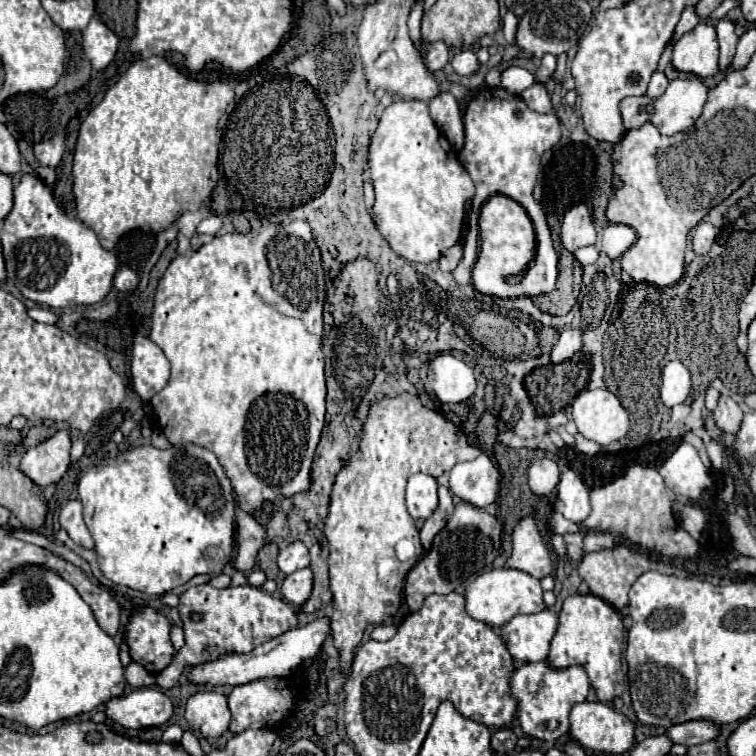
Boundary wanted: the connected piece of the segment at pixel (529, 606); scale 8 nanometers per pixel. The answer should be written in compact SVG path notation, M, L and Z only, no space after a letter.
M498 568L490 570L482 576L478 576L468 588L466 588L466 612L488 626L500 628L506 622L510 622L516 614L532 614L544 610L542 600L542 586L540 580L522 572L522 570L510 570L510 568Z

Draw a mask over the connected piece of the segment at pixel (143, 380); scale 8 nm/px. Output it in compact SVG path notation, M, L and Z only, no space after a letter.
M140 332L132 334L130 374L134 392L144 402L150 402L150 398L160 392L170 378L170 364L162 348Z

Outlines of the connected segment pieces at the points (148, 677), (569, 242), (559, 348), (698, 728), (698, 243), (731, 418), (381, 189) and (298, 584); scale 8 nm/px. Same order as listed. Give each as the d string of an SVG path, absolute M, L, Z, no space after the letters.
M130 662L126 666L126 682L134 688L140 688L140 686L154 686L154 676L138 662Z
M586 204L572 206L564 220L562 220L562 232L560 232L562 244L568 252L576 252L578 248L596 244L597 235L592 224L592 214Z
M568 328L560 334L560 340L558 344L552 348L552 354L550 354L550 360L552 364L560 364L568 358L572 358L582 346L582 332L578 328Z
M692 720L692 722L670 726L666 730L666 736L674 744L684 744L684 746L694 746L694 744L714 740L716 734L718 734L718 728L706 720Z
M700 222L694 230L694 238L692 238L692 244L694 244L694 252L696 254L708 254L712 244L716 240L716 228L710 224L710 222Z
M720 394L720 400L718 400L718 406L714 410L714 422L720 430L724 432L730 432L730 434L736 434L738 432L738 426L742 422L742 410L740 406L726 394Z
M396 100L382 112L368 148L368 172L374 186L374 224L398 256L410 262L428 264L460 242L466 202L474 196L474 182L458 162L444 134L432 122L426 102Z
M310 568L296 570L294 574L288 574L284 578L282 594L292 604L304 604L308 600L308 596L312 594L312 582L314 582L314 576L312 576Z

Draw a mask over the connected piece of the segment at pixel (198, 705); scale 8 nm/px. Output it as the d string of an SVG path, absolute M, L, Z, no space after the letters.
M198 692L188 698L186 722L194 732L204 738L220 738L230 724L230 710L224 694L216 692Z

